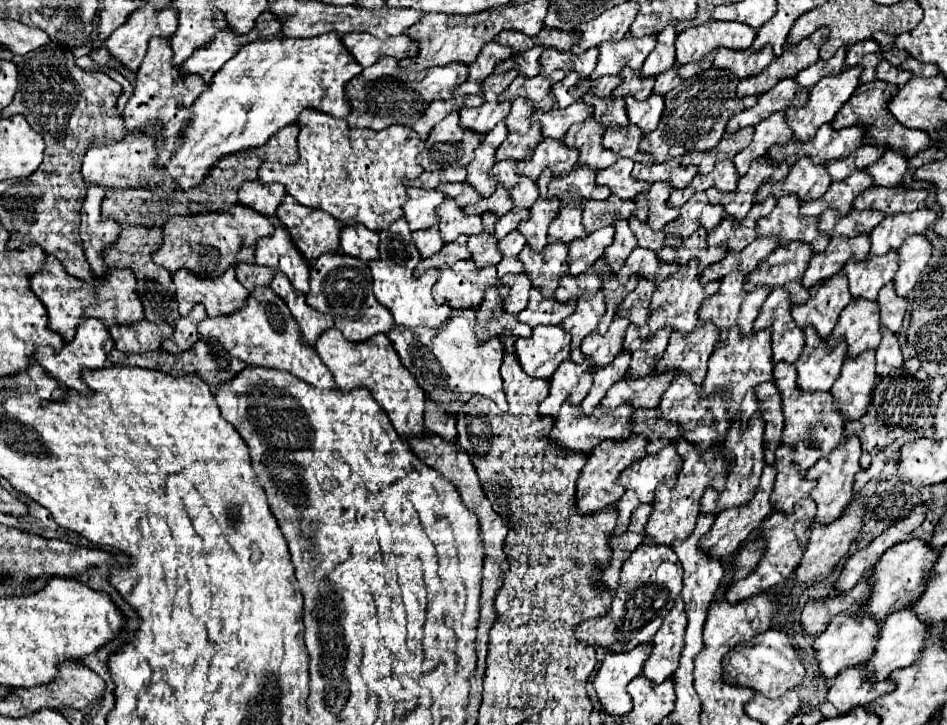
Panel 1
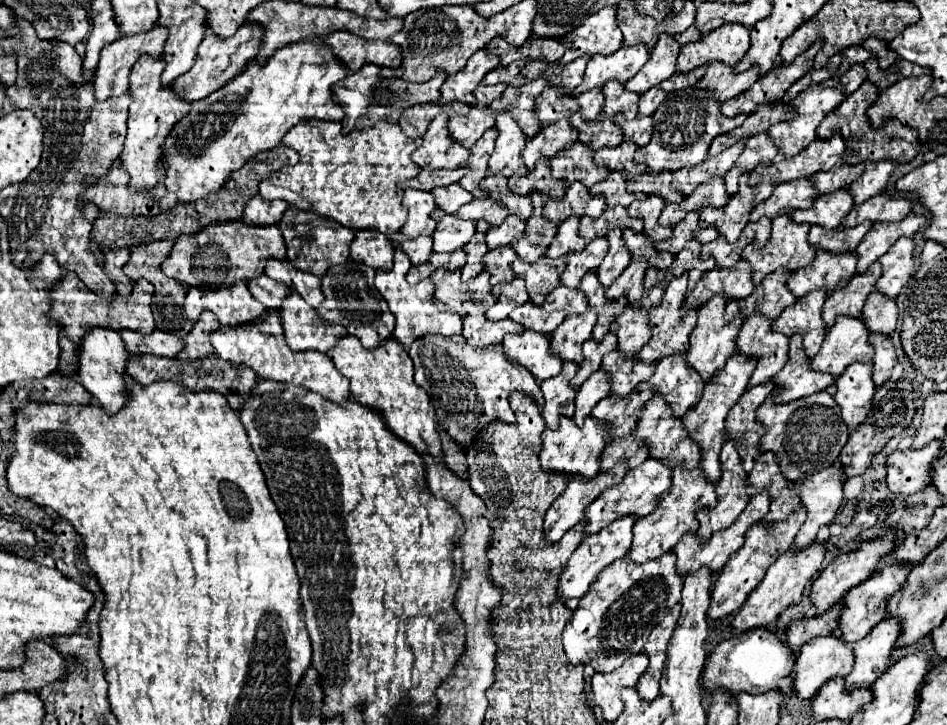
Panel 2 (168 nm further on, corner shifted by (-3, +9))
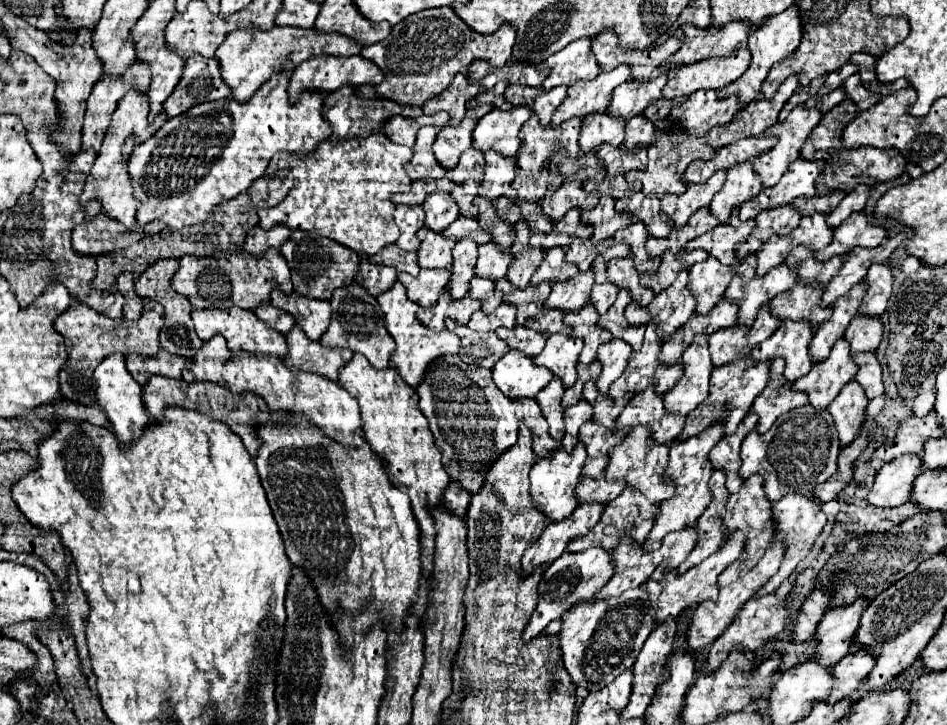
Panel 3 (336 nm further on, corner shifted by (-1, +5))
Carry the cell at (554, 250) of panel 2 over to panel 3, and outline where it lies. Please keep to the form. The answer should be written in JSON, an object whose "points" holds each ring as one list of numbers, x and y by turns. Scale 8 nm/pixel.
{"points":[[555,246,553,250,545,252,545,260,533,274,531,284,537,284,541,280,551,280,551,282,567,280,567,278,573,278,577,272,579,272,577,266,573,266,571,262,565,262,565,250,561,250,561,246]]}

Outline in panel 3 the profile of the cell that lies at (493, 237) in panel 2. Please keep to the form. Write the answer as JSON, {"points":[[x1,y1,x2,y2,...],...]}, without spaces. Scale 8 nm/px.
{"points":[[487,242,479,246,479,260,477,260,477,276,499,280,505,276,511,264,511,252,501,250,495,242]]}

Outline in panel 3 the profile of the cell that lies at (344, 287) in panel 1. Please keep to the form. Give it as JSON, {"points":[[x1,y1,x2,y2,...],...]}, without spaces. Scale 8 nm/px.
{"points":[[355,280,351,284,337,288,331,298,331,310,331,324,327,332,321,336,321,344,349,348,353,352,367,356,367,360,375,368,387,368,391,352,395,350,395,342,391,334,385,330,385,318,381,318,381,308,377,306,377,300,367,292,367,288]]}

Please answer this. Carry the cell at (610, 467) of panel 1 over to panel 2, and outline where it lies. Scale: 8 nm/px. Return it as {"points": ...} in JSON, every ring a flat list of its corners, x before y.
{"points":[[617,466,611,470,611,474,597,474,591,482,583,482,583,478,571,478,567,490,551,504,551,510,547,510,543,522,547,542,559,542,567,530,583,520,585,508,595,498,599,498,603,490,619,484,625,474,627,470,623,470,623,466]]}

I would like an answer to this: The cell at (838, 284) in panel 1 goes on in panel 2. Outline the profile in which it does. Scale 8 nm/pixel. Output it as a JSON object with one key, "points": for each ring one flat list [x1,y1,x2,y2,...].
{"points":[[823,290,807,294,807,298,797,300,793,306,783,310,783,314,773,322,773,330,785,336,799,334,803,338,803,348,807,358,813,358,825,338,825,326,821,320,821,308,827,294]]}

